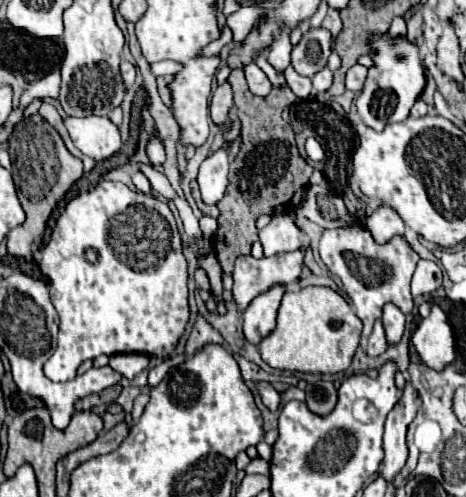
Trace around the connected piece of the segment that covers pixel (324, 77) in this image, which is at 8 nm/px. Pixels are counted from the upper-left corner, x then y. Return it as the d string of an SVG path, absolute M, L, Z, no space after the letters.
M322 68L318 74L312 76L312 86L318 90L318 92L326 92L330 86L332 86L332 72L330 68Z

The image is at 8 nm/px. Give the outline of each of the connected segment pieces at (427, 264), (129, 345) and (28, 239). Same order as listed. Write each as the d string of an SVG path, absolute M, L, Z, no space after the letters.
M420 260L412 276L412 296L422 296L438 290L442 286L442 270L436 262Z
M102 178L92 190L78 194L76 198L72 198L64 212L60 214L60 218L56 220L56 226L52 230L50 242L42 248L42 260L40 260L40 272L50 280L50 298L54 308L58 310L60 316L60 332L58 332L58 348L52 354L52 358L44 364L44 374L50 380L72 380L78 366L88 360L88 358L96 358L100 354L112 356L112 354L148 354L150 358L166 358L176 350L176 344L180 340L180 336L186 330L186 324L190 320L190 308L188 308L188 262L182 254L182 240L176 228L176 220L174 214L170 212L168 204L156 196L146 196L140 194L136 190L130 190L128 186L124 186L122 182L112 182Z
M30 116L24 124L14 130L14 140L10 148L12 156L12 174L18 190L18 198L22 204L22 210L26 212L26 222L18 228L10 230L6 238L6 248L10 256L26 258L34 262L34 256L38 254L42 246L42 236L46 230L46 222L56 208L56 204L64 198L64 194L70 190L70 186L82 178L82 160L72 156L62 138L38 116Z

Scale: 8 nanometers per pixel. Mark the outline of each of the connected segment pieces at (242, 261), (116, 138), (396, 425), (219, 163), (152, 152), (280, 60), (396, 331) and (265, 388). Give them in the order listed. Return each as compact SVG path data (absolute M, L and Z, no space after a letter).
M300 250L272 258L238 256L232 272L232 298L238 306L238 312L244 312L258 294L264 294L272 286L290 286L296 282L302 270L302 258L304 254Z
M86 116L64 120L66 130L78 150L94 160L104 160L120 150L120 128L106 116Z
M410 384L404 388L404 396L392 408L386 418L384 430L384 464L380 476L394 480L394 476L404 468L408 458L408 444L406 444L406 430L417 413L416 392Z
M226 148L216 150L212 156L208 156L198 172L198 184L202 192L202 200L206 204L216 204L228 184L228 158L230 152Z
M152 134L152 136L150 136L150 140L148 140L148 144L146 144L146 156L148 156L148 160L150 160L154 166L158 166L158 164L164 164L164 162L166 162L164 146L162 146L160 138L156 138L156 134Z
M282 30L282 34L278 34L278 38L274 38L274 42L270 44L270 50L266 50L266 60L268 60L278 72L284 72L286 66L290 64L292 44L290 44L290 40L288 40L288 32L290 32L290 30Z
M386 304L384 306L384 314L382 314L382 324L386 330L386 340L390 346L398 344L404 332L404 314L394 306L394 304Z
M256 382L256 388L265 406L280 406L281 396L268 382Z

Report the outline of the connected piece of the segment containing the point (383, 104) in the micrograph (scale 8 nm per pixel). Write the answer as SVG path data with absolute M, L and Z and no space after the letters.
M386 34L372 36L370 56L374 60L374 68L368 70L366 86L356 98L356 108L366 126L382 132L388 124L402 122L408 116L410 108L414 106L414 102L418 100L420 92L426 86L426 78L424 78L424 68L420 64L418 48L410 44L406 38L390 40Z

